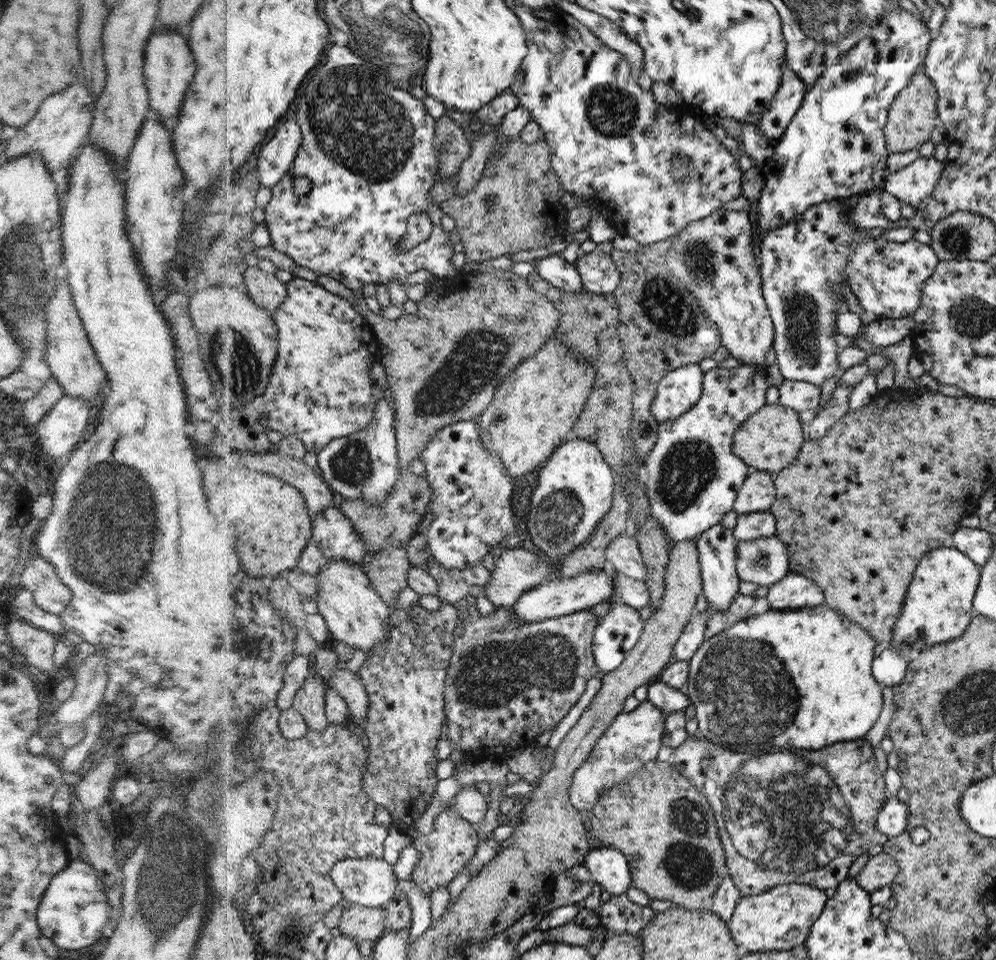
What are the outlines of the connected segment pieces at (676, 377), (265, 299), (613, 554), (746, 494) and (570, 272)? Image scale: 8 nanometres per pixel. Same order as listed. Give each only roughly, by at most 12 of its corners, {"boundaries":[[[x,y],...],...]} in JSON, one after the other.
{"boundaries":[[[699,364],[658,382],[650,412],[661,423],[696,406],[704,390]],[[251,265],[242,277],[258,306],[277,311],[289,288],[276,275]],[[634,536],[607,546],[611,570],[646,582],[647,564]],[[751,471],[737,494],[738,515],[769,510],[774,474]],[[559,255],[535,264],[538,275],[568,292],[584,289],[576,266]]]}

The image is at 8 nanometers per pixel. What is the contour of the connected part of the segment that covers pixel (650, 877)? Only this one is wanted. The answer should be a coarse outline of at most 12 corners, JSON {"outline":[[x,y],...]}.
{"outline":[[646,762],[594,804],[651,900],[701,910],[725,878],[706,797]]}

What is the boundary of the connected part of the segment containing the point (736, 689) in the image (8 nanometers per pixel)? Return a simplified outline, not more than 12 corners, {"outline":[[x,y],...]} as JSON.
{"outline":[[828,605],[739,619],[683,690],[730,751],[863,739],[874,640]]}

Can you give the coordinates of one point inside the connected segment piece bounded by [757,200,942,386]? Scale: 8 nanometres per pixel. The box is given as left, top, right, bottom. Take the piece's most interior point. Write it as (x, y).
(803, 264)

